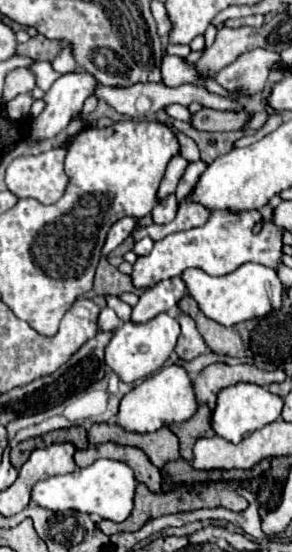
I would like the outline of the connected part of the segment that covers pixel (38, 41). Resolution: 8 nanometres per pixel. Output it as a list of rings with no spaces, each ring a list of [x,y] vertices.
[[[42,34],[30,38],[26,44],[18,44],[16,48],[16,56],[26,56],[32,60],[46,60],[52,62],[54,56],[58,56],[60,52],[60,44],[46,40]]]

